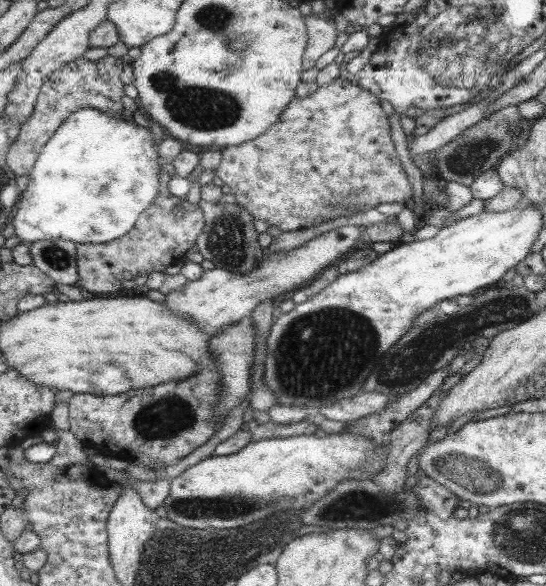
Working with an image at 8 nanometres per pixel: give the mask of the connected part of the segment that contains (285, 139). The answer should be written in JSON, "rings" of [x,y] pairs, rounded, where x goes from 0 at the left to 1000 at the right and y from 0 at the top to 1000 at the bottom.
{"rings":[[[632,130],[615,133],[601,147],[575,148],[571,157],[560,167],[538,169],[529,183],[515,193],[507,212],[502,212],[480,232],[469,234],[465,239],[449,241],[447,246],[434,249],[418,249],[405,256],[407,271],[399,287],[396,287],[396,299],[410,309],[423,323],[423,329],[432,336],[436,350],[447,353],[465,374],[485,377],[491,384],[513,391],[513,394],[542,394],[551,389],[568,389],[571,384],[584,384],[590,381],[604,382],[615,379],[625,372],[636,372],[641,367],[687,355],[696,346],[744,346],[747,336],[755,336],[755,316],[744,305],[740,288],[733,285],[733,275],[725,268],[722,258],[722,244],[714,234],[714,213],[711,213],[711,200],[696,183],[690,160],[681,162],[678,154],[645,143]]]}

